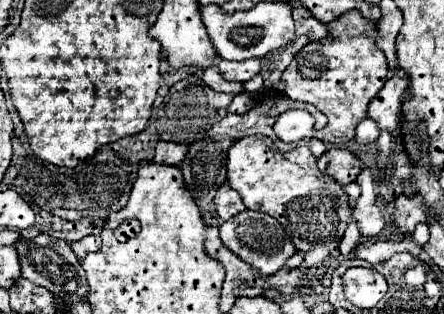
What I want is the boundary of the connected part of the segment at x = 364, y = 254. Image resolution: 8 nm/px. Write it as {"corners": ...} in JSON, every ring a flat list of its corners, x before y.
{"corners":[[405,238,405,240,401,241,367,240,367,242,359,244,355,252,355,257,371,264,377,264,381,260,391,258,397,252,409,252,415,258,419,258,421,250,423,248,413,238]]}

